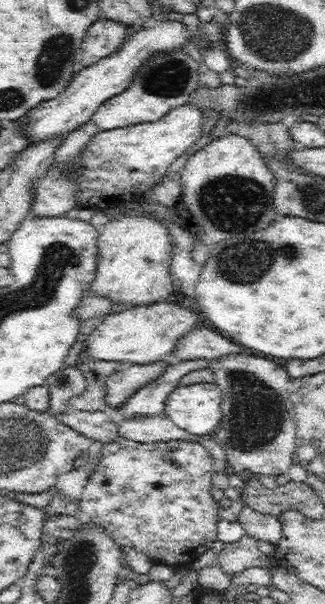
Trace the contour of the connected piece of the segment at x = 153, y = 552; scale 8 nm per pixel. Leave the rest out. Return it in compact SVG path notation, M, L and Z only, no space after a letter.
M119 437L102 446L100 464L82 492L79 511L87 522L103 528L114 542L133 547L149 556L154 564L189 566L198 556L210 550L217 540L216 524L220 519L221 505L210 495L213 474L212 458L198 441L141 443Z

